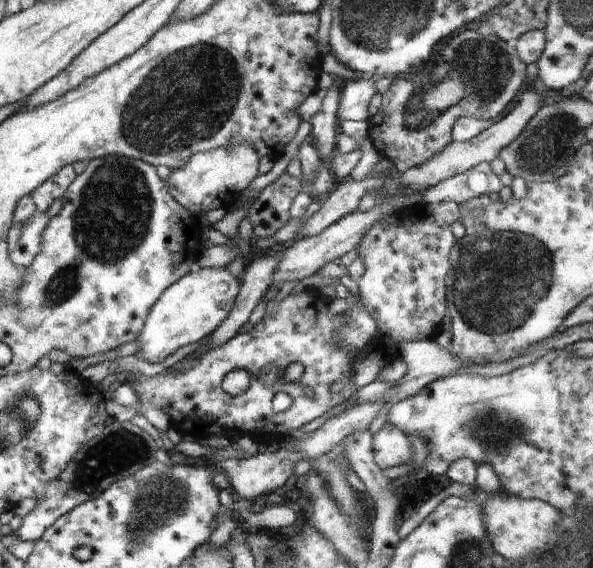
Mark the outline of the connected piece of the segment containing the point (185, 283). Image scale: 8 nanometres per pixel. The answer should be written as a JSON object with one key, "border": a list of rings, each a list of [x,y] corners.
{"border":[[[225,266],[197,267],[168,286],[150,309],[136,340],[138,350],[142,352],[142,360],[150,364],[160,363],[178,348],[210,336],[232,310],[240,285],[240,279],[234,278]]]}

